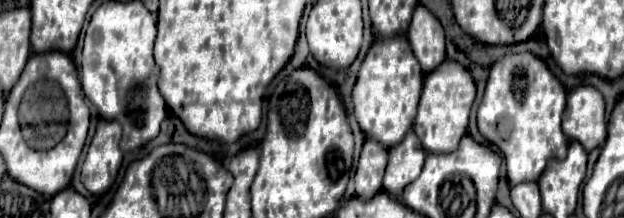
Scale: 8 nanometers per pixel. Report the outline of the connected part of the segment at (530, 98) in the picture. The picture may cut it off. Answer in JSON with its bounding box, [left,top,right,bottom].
[478,52,568,184]

